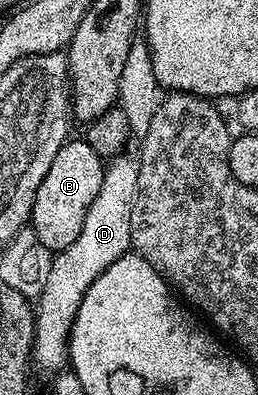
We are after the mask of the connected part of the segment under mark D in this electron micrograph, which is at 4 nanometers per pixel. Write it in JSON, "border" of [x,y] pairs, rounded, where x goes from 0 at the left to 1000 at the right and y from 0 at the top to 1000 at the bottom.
{"border":[[[469,392],[415,410],[395,473],[380,473],[380,494],[364,494],[364,514],[349,514],[349,534],[333,534],[333,554],[318,565],[318,585],[302,585],[302,605],[271,615],[271,625],[229,633],[194,666],[194,699],[178,706],[178,727],[163,727],[136,775],[140,846],[124,851],[124,914],[155,934],[194,949],[244,937],[267,922],[264,853],[279,846],[279,820],[302,797],[302,777],[318,777],[318,757],[349,732],[349,716],[426,676],[477,641],[512,630],[504,605],[504,544],[519,544],[519,514],[535,504],[539,405],[523,395]]]}

